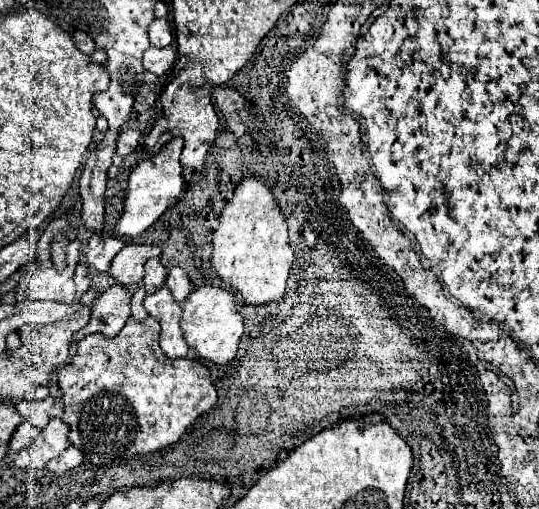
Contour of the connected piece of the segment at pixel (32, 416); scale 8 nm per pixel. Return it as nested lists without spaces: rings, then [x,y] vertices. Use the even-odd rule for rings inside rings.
[[[26,399],[26,401],[22,401],[22,403],[18,403],[18,411],[20,411],[20,415],[24,417],[24,419],[28,419],[28,421],[32,421],[36,427],[44,427],[50,419],[48,419],[48,415],[40,409],[40,403],[38,401],[32,401],[32,399]]]

